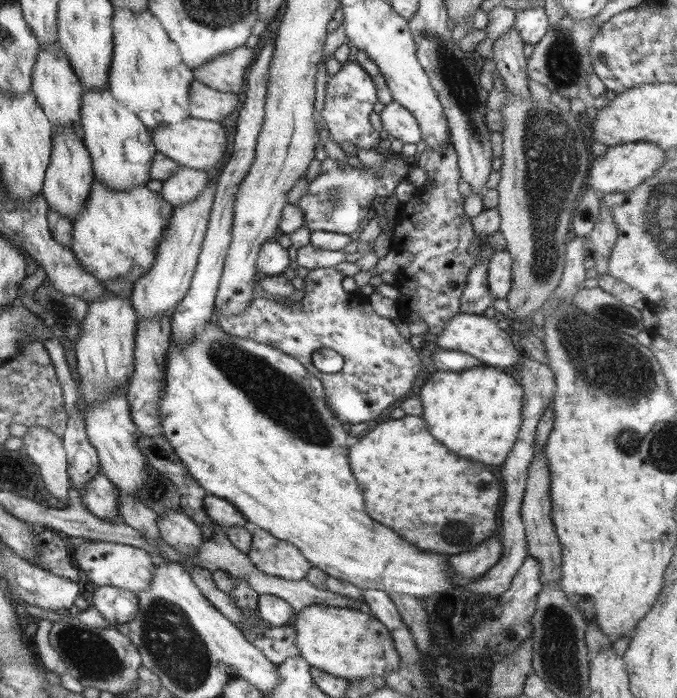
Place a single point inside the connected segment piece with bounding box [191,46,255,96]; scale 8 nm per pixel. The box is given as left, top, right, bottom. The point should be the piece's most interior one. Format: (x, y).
(228, 72)

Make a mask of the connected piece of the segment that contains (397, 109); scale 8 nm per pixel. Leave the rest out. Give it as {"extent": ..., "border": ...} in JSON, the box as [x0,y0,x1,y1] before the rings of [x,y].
{"extent":[379,101,422,145],"border":[[[392,101],[385,106],[379,115],[389,138],[401,140],[403,145],[417,145],[422,140],[421,130],[416,118],[400,103]]]}

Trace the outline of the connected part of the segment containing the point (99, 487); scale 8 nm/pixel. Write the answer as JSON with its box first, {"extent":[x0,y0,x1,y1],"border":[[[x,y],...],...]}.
{"extent":[83,472,121,520],"border":[[[101,472],[84,487],[83,503],[86,508],[100,520],[120,520],[119,494],[121,492],[112,481]]]}

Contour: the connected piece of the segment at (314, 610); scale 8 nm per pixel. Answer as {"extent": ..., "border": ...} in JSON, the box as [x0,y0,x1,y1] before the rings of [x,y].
{"extent":[295,605,400,681],"border":[[[310,605],[296,612],[295,646],[300,657],[313,668],[318,668],[346,681],[382,676],[398,670],[400,656],[390,631],[369,612],[327,605]]]}

